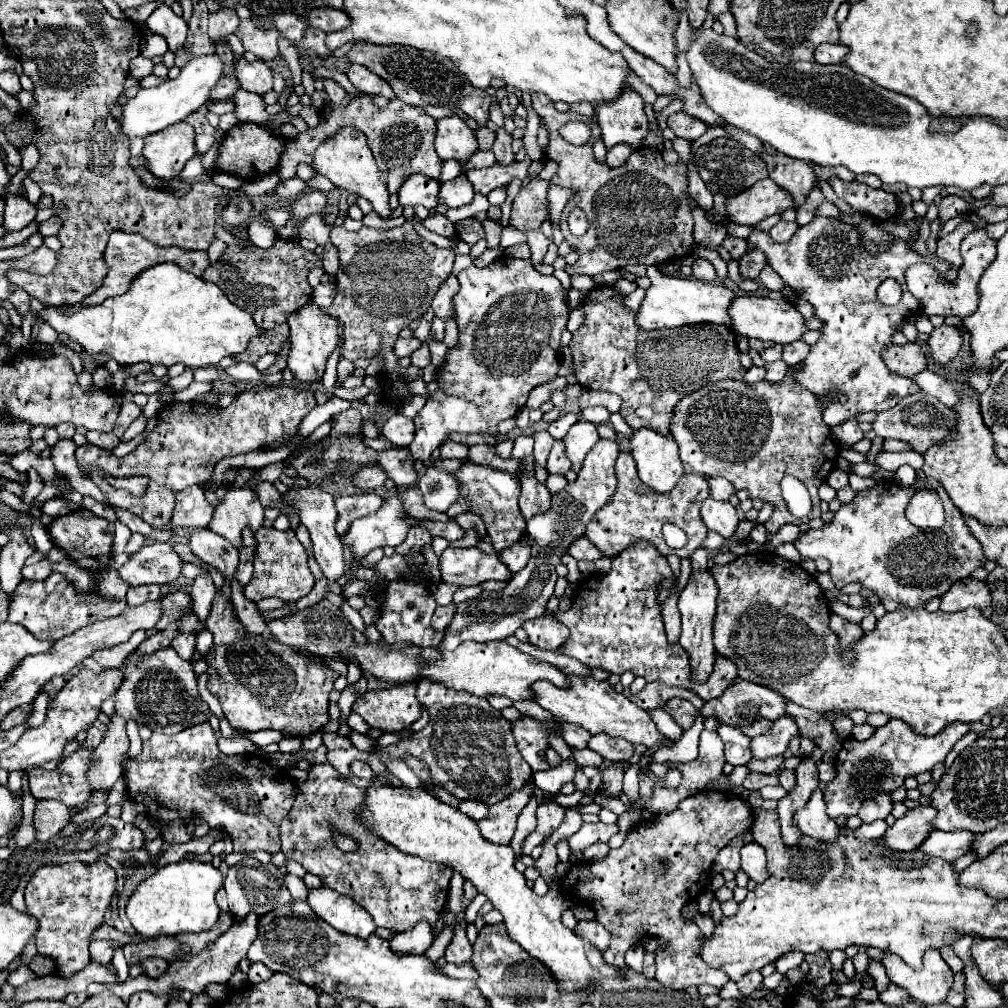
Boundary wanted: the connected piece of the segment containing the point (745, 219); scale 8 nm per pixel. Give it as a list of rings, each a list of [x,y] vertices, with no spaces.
[[[762,179],[750,189],[726,199],[726,213],[736,225],[758,225],[762,219],[786,209],[792,209],[792,201],[772,179]]]

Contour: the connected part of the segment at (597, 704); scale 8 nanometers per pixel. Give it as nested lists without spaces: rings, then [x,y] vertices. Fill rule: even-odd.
[[[568,675],[568,687],[556,687],[550,681],[536,681],[530,685],[534,693],[534,701],[552,713],[552,717],[560,723],[576,723],[590,731],[592,735],[606,733],[610,737],[622,737],[630,743],[642,743],[646,747],[654,747],[662,741],[656,725],[650,721],[648,713],[628,701],[622,693],[618,693],[610,681],[594,681],[592,677]]]

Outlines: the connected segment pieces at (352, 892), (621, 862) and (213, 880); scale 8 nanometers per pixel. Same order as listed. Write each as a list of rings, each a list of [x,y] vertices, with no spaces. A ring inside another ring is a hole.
[[[314,765],[308,771],[308,779],[298,789],[294,807],[282,819],[282,853],[296,859],[308,873],[318,875],[324,885],[352,897],[372,915],[378,927],[402,933],[412,929],[418,921],[426,921],[436,937],[436,921],[446,907],[448,883],[454,871],[442,863],[400,853],[386,841],[380,841],[380,837],[372,837],[372,833],[356,821],[354,809],[360,807],[360,801],[364,801],[364,791],[352,783],[344,783],[332,765]],[[332,833],[354,839],[358,849],[354,853],[344,853],[336,847]]]
[[[700,791],[696,795],[690,795],[678,803],[678,807],[668,815],[656,815],[648,823],[640,823],[636,829],[632,829],[620,849],[610,849],[610,853],[598,861],[598,863],[576,863],[568,869],[564,883],[560,887],[564,893],[584,901],[590,909],[596,913],[596,921],[606,927],[606,931],[612,935],[610,947],[604,951],[604,959],[610,965],[616,965],[620,969],[627,967],[625,961],[626,949],[637,946],[643,937],[660,937],[666,941],[666,947],[656,951],[656,979],[662,985],[668,985],[672,989],[684,989],[684,987],[698,987],[698,985],[712,985],[716,989],[722,989],[728,981],[726,973],[720,973],[718,969],[708,969],[700,957],[696,957],[696,949],[700,949],[700,941],[704,939],[698,925],[694,921],[686,921],[682,917],[682,907],[700,895],[704,891],[704,885],[708,883],[710,867],[718,855],[720,849],[724,849],[736,835],[746,833],[752,827],[752,807],[744,799],[736,797],[730,791]]]
[[[180,861],[160,867],[154,875],[144,879],[136,891],[130,895],[126,903],[126,917],[134,925],[136,933],[142,937],[160,937],[160,935],[178,935],[178,933],[200,933],[208,931],[218,921],[218,905],[214,901],[216,891],[222,885],[222,873],[212,863],[200,863],[200,861]]]

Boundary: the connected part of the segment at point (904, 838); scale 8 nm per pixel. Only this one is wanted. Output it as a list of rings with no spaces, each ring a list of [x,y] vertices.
[[[930,805],[908,811],[902,819],[886,829],[886,833],[882,835],[884,847],[892,851],[916,849],[916,845],[920,845],[920,841],[924,841],[924,837],[932,831],[932,817],[936,817],[936,809],[932,809]]]

